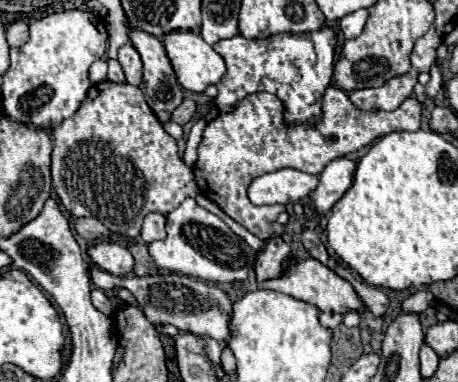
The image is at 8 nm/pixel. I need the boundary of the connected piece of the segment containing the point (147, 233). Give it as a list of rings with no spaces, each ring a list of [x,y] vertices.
[[[148,214],[144,218],[144,226],[142,226],[142,234],[140,234],[142,242],[150,244],[154,240],[164,240],[166,238],[164,226],[166,226],[166,218],[162,214]]]

